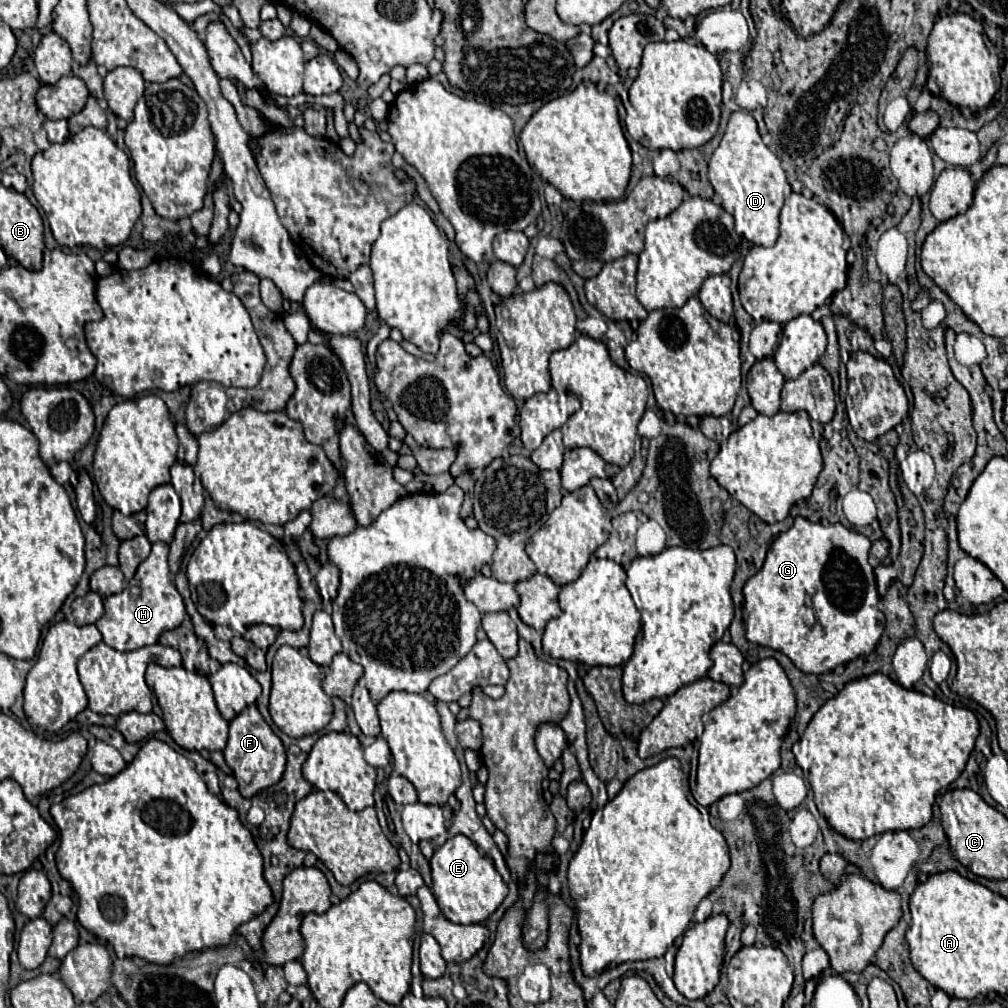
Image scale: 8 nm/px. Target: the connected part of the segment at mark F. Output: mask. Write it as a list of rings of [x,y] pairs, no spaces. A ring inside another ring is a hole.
[[[257,705],[245,707],[229,723],[229,741],[227,741],[227,747],[223,749],[223,755],[233,775],[239,781],[239,793],[247,799],[259,793],[259,789],[267,789],[275,785],[285,771],[285,747],[261,717],[261,713],[257,711]]]

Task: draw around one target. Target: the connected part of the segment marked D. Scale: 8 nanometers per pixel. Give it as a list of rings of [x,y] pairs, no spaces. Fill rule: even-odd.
[[[735,111],[727,131],[709,159],[709,181],[723,201],[723,209],[735,219],[735,231],[747,241],[771,247],[779,237],[779,213],[785,197],[791,195],[785,171],[777,155],[763,143],[757,121],[747,111]]]

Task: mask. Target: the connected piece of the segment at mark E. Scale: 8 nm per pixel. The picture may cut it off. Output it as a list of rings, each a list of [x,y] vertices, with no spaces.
[[[455,835],[447,839],[429,861],[433,873],[433,895],[443,911],[443,915],[453,923],[481,923],[485,921],[505,899],[507,885],[497,873],[489,857],[481,855],[475,843],[465,835]]]

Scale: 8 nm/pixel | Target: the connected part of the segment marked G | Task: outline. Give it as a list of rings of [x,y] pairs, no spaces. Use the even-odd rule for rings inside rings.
[[[795,517],[795,523],[789,531],[777,535],[777,539],[773,541],[773,545],[769,547],[767,551],[767,559],[763,563],[763,567],[745,583],[743,587],[743,595],[745,595],[745,627],[747,627],[747,639],[751,643],[757,643],[757,645],[763,645],[763,647],[771,647],[771,649],[777,649],[777,651],[783,651],[793,663],[797,669],[801,669],[803,673],[827,673],[831,669],[835,669],[837,665],[843,665],[843,663],[849,663],[861,655],[869,655],[875,645],[879,643],[881,639],[881,633],[885,629],[885,615],[883,611],[879,609],[879,593],[877,593],[877,581],[875,581],[875,573],[873,573],[873,567],[869,565],[867,557],[869,557],[869,547],[871,547],[871,541],[853,531],[853,529],[847,529],[843,527],[841,523],[829,523],[829,525],[823,525],[823,523],[813,523],[805,517]]]

